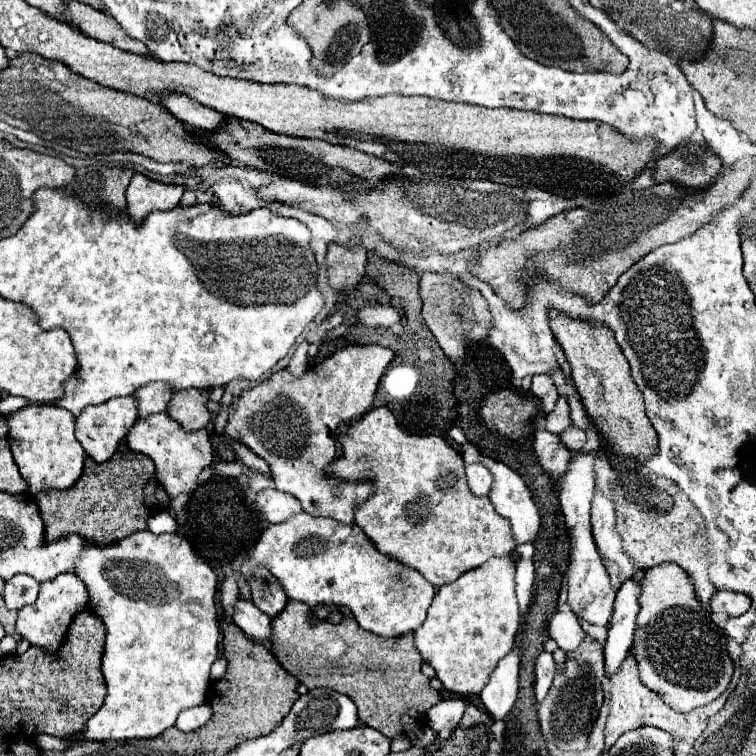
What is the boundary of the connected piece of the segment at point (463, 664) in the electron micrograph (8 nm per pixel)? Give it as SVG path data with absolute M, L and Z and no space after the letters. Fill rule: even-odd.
M512 555L490 559L476 571L466 571L456 581L440 587L414 641L426 663L432 663L442 685L460 695L478 695L488 683L498 661L512 649L520 621L514 593L516 563Z

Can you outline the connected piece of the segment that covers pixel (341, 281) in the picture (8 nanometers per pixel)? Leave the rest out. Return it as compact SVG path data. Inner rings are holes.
M332 241L328 245L326 259L328 259L328 279L332 287L346 291L350 287L356 287L362 281L364 267L366 267L364 245L346 247Z

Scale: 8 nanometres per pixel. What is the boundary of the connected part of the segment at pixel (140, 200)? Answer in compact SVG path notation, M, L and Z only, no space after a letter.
M136 173L128 185L128 213L134 221L142 221L144 215L152 211L170 211L180 203L184 193L182 185L166 185L160 181L152 181L142 173Z

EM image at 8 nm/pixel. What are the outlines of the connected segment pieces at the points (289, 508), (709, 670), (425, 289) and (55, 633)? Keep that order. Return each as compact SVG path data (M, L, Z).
M266 489L266 491L260 491L256 495L256 501L254 501L254 507L256 511L260 511L262 519L270 521L270 523L278 523L278 521L286 521L288 517L296 515L302 511L300 503L288 495L288 493L280 493L278 489Z
M660 563L646 571L632 649L642 683L676 711L708 705L726 691L734 673L724 631L712 623L710 613L694 593L688 573L676 563Z
M424 271L420 277L420 297L422 297L422 317L430 331L434 333L438 345L448 355L448 359L456 365L464 363L464 353L470 343L484 341L490 331L492 315L488 311L488 301L482 297L478 289L468 287L458 277L450 273L434 273Z
M62 573L50 581L44 581L40 585L38 599L32 605L22 607L18 611L16 629L24 639L28 639L36 647L48 647L48 645L60 647L60 639L64 639L64 631L68 631L70 621L76 617L78 611L86 607L88 607L88 591L84 583L74 573Z

